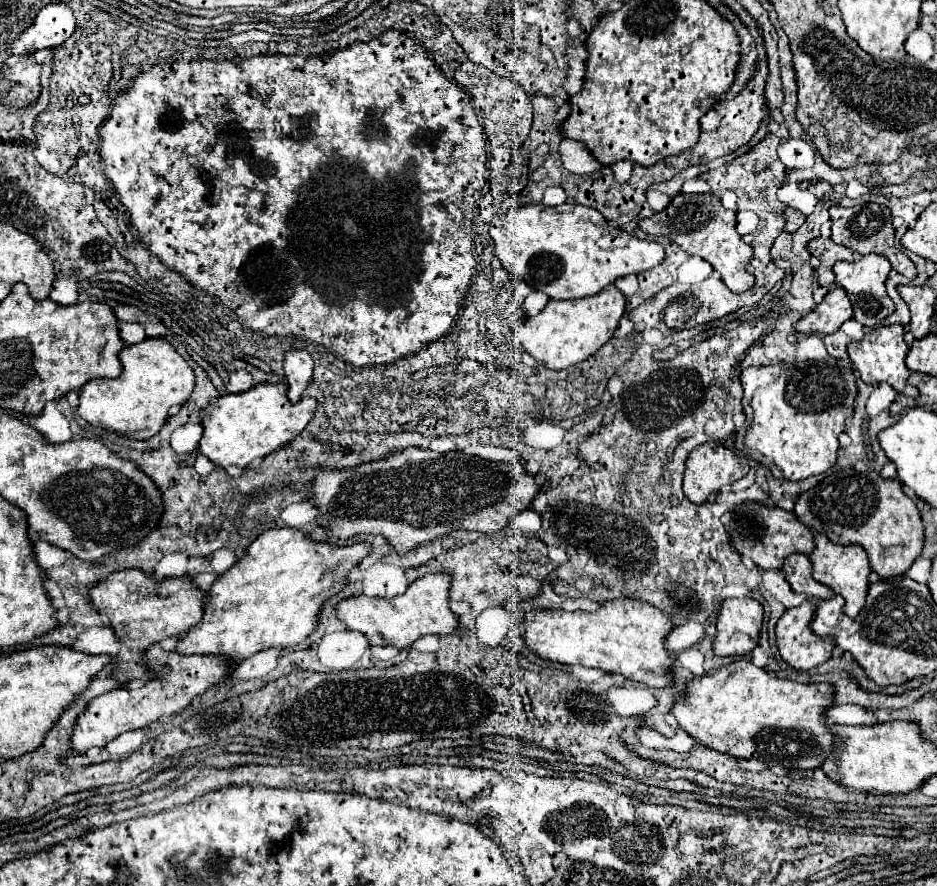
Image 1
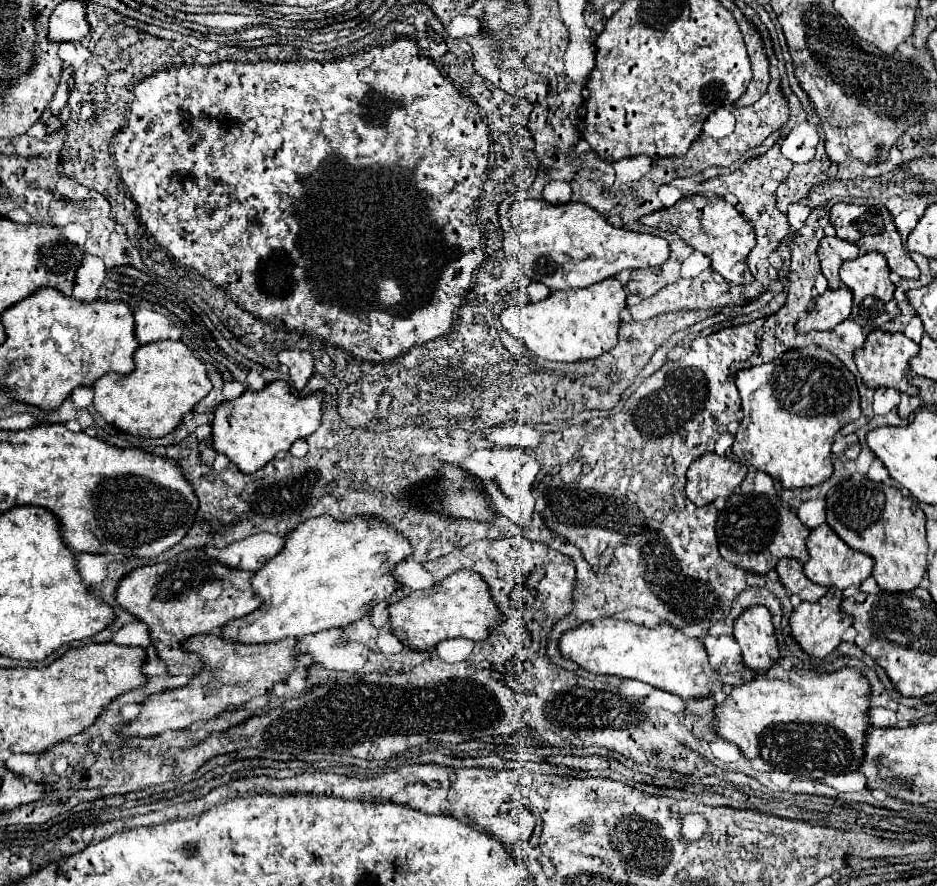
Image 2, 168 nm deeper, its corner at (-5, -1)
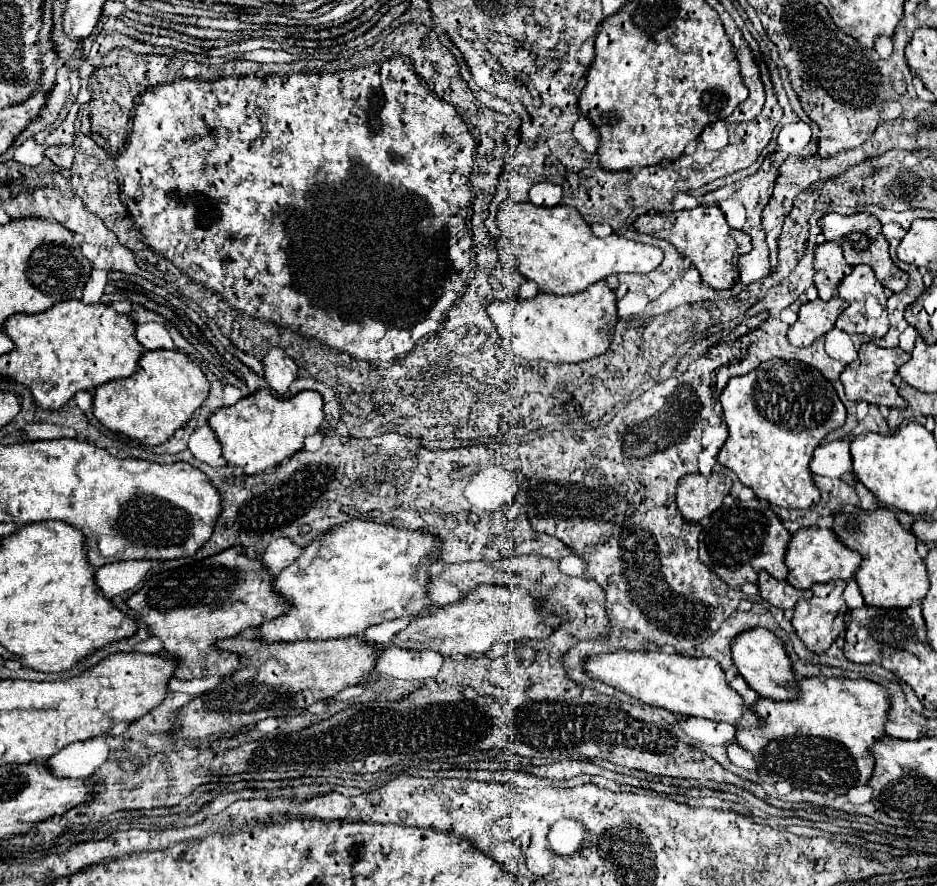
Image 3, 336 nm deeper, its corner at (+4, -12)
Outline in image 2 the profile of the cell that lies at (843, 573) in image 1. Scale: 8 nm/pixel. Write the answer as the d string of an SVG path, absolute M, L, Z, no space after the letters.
M827 523L815 527L807 539L807 549L809 549L809 561L805 563L805 575L825 587L837 587L841 591L849 587L859 587L863 579L867 579L873 571L873 559L861 551L851 549L845 545L829 527Z

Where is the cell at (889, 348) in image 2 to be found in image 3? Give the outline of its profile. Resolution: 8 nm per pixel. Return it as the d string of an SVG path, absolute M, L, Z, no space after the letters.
M864 342L858 350L858 358L852 364L848 364L840 376L848 400L852 400L852 402L864 400L868 404L888 406L888 408L906 408L908 402L904 398L900 398L900 394L898 394L898 388L902 382L898 368L902 364L906 364L908 360L910 360L910 354L904 352L902 348L880 348L872 342Z

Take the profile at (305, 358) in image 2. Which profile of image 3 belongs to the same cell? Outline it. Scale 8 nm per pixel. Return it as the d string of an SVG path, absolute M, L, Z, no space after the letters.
M272 346L268 354L262 358L264 364L264 380L278 394L286 394L290 382L298 376L296 362L282 350Z

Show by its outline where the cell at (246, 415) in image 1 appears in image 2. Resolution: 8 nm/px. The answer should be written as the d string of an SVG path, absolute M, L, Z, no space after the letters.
M273 381L261 391L245 391L233 401L223 401L215 409L213 449L229 457L243 473L255 473L269 463L279 451L287 453L295 439L311 435L321 423L323 393L317 391L307 397L295 397L287 381Z

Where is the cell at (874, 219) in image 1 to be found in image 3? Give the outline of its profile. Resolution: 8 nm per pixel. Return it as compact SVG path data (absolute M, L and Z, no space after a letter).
M860 212L860 214L852 214L852 216L826 214L820 218L820 228L822 228L822 234L826 236L826 240L830 240L830 242L834 240L840 244L840 248L844 250L844 258L850 266L856 266L856 264L872 266L872 270L876 272L876 278L882 282L882 286L892 292L902 292L908 286L906 272L896 268L890 258L888 240L884 238L882 224L878 222L876 216L872 216L868 212Z

